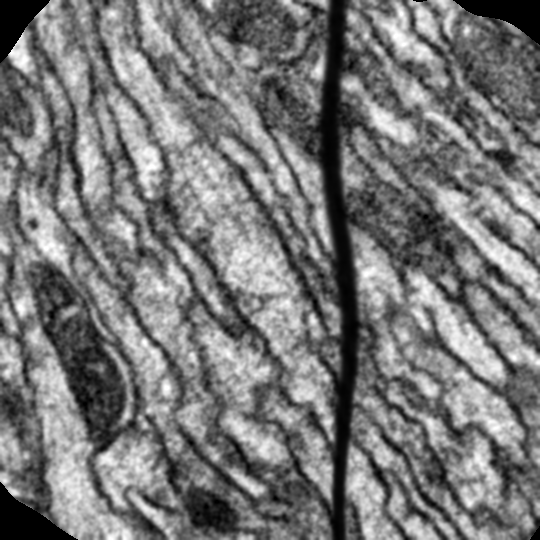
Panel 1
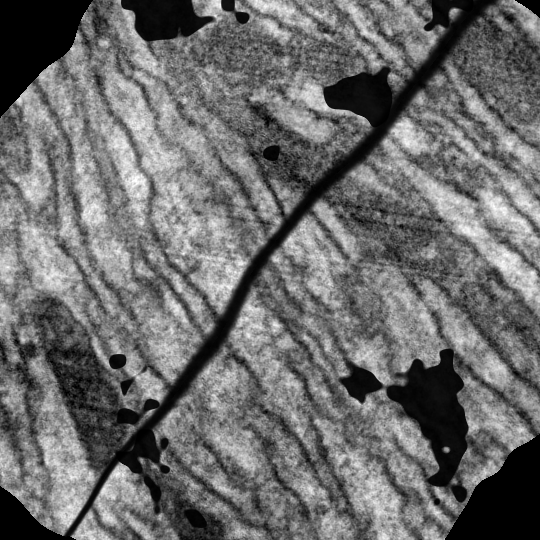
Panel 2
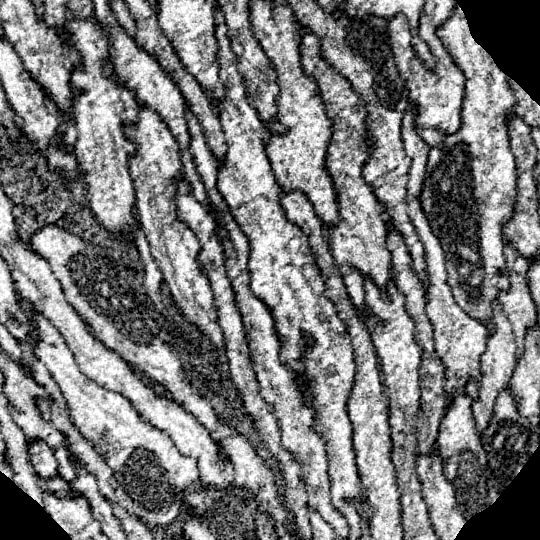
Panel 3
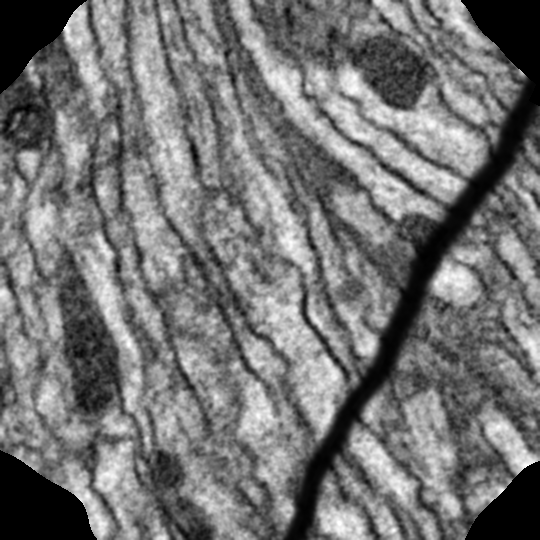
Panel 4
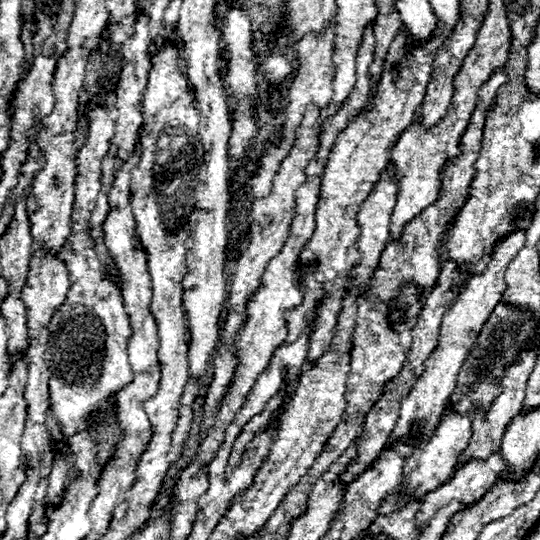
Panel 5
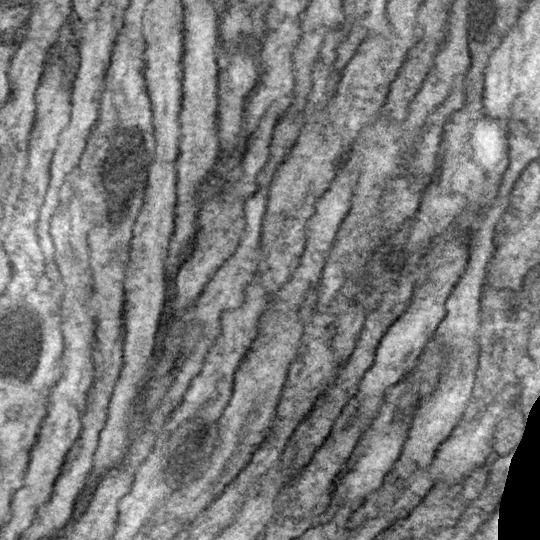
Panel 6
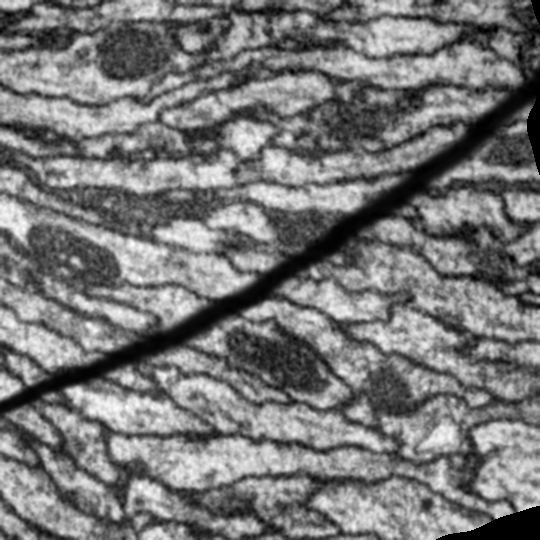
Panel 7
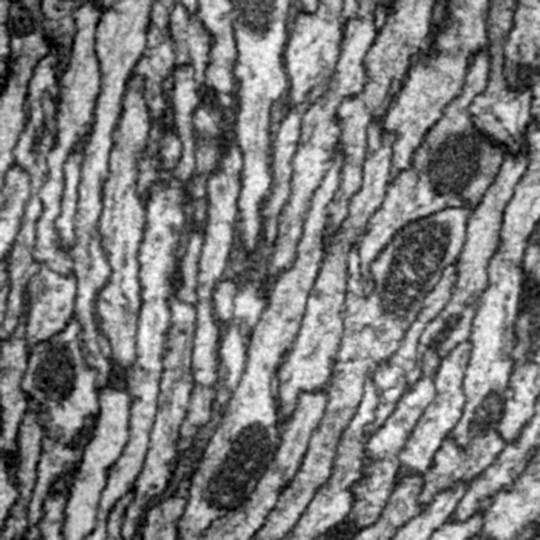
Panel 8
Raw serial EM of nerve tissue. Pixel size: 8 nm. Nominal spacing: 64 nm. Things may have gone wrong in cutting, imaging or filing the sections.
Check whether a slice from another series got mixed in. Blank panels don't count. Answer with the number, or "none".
none

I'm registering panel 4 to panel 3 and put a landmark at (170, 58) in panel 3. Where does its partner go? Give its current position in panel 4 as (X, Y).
(349, 474)

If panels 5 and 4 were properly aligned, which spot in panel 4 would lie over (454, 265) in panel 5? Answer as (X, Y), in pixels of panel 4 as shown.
(177, 389)

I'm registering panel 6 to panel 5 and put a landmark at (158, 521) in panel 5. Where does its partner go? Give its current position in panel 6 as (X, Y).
(80, 518)

